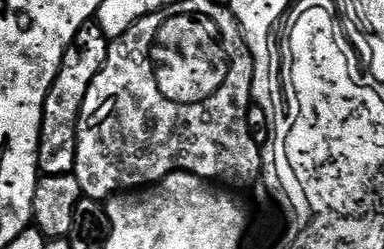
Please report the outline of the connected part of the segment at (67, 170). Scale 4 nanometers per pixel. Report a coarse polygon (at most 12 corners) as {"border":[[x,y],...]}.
{"border":[[97,25],[76,33],[42,106],[38,169],[74,170],[84,97],[106,60]]}

